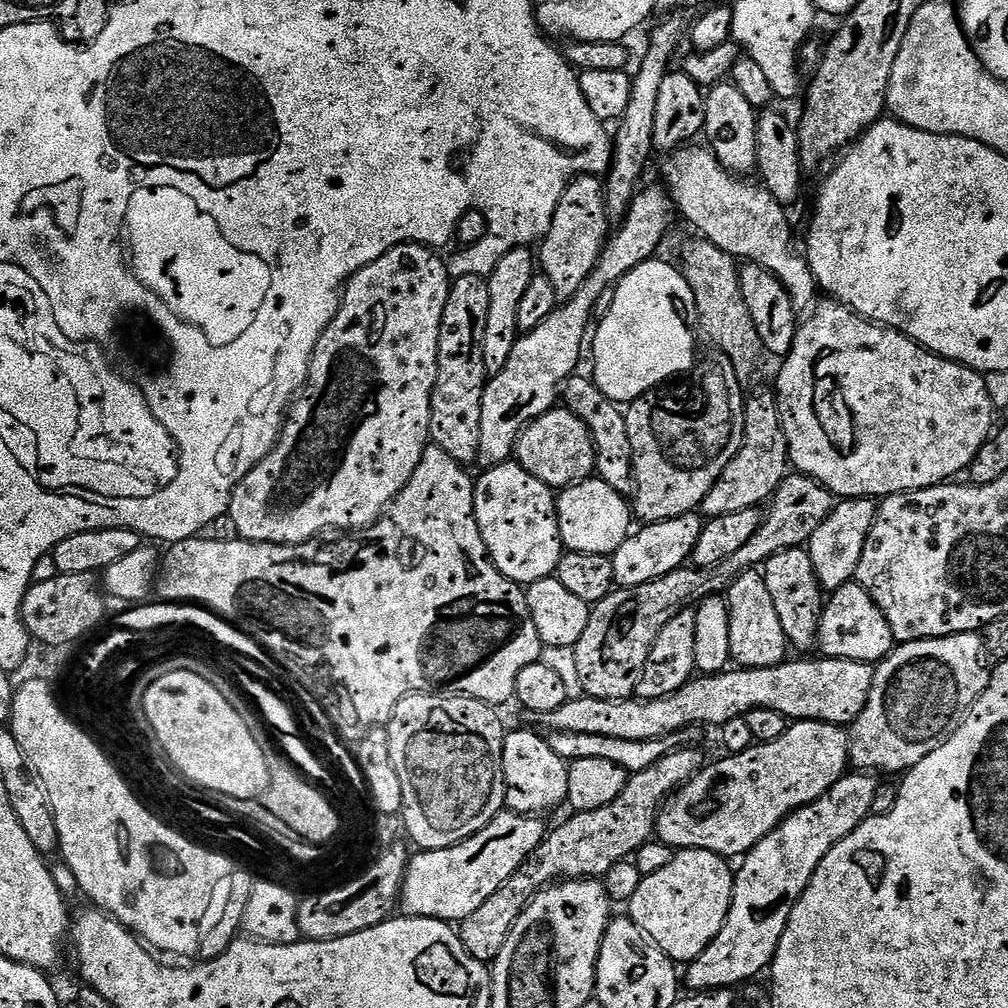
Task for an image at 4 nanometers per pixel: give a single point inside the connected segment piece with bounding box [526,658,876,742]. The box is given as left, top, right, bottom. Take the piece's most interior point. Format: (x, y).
(834, 691)

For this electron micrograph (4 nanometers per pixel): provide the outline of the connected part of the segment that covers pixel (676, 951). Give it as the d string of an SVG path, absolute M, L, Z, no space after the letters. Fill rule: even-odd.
M693 848L679 849L673 855L672 861L662 870L643 877L635 892L626 905L627 915L633 922L653 940L657 946L677 965L687 966L714 938L718 938L718 930L726 922L726 914L732 905L733 869L728 869L729 861L725 857L714 854L710 850L694 850Z

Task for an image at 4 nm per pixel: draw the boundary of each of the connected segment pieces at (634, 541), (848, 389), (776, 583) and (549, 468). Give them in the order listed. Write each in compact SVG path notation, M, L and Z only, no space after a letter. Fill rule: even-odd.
M687 512L657 524L644 524L641 532L633 531L626 542L622 542L622 546L618 546L618 550L611 555L616 588L642 586L685 567L692 559L694 546L698 546L698 534L702 534L704 526L705 521L696 512Z
M824 298L811 309L812 317L801 323L796 329L794 346L783 357L780 377L774 383L776 398L780 402L780 417L782 430L788 443L788 459L791 467L799 475L809 476L817 480L824 488L832 491L836 498L883 498L899 492L917 492L923 488L932 488L936 484L951 481L959 474L967 473L970 462L982 450L994 431L992 415L994 409L990 402L990 394L986 394L986 382L983 375L968 368L965 364L956 364L933 352L927 352L920 344L915 344L909 336L904 336L898 330L886 328L859 316L852 308L831 298Z
M807 547L791 548L774 554L762 566L762 575L766 582L766 590L770 590L770 598L774 598L774 610L778 610L778 618L782 622L782 630L786 630L786 638L797 653L804 654L807 648L815 649L818 641L816 631L820 629L820 613L826 603L822 595L820 581L816 579L816 571Z
M563 406L551 408L526 425L516 439L514 459L553 490L569 488L571 484L589 479L596 471L596 447L590 430L584 425L582 418Z

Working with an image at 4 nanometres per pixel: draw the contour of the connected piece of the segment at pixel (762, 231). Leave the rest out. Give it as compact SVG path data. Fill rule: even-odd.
M685 146L665 159L668 161L664 164L663 183L675 211L679 215L681 212L700 231L697 233L718 246L718 250L744 262L761 264L774 273L792 295L797 309L815 305L818 300L816 275L807 259L801 253L799 256L792 245L792 224L784 213L787 212L785 205L773 200L763 183L725 170L707 147L692 147L696 146Z

